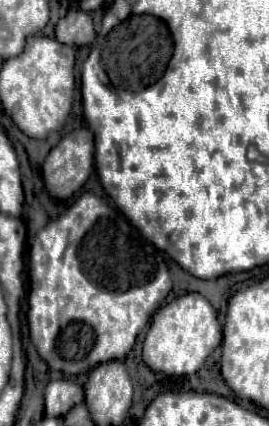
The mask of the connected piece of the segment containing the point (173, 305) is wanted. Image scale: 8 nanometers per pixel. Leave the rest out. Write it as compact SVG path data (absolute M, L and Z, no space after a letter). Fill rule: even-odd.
M186 293L154 313L152 325L144 339L142 359L152 371L166 375L192 375L204 365L220 341L222 329L212 305L200 293Z

